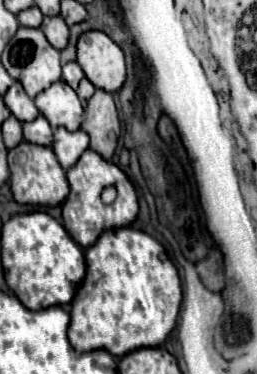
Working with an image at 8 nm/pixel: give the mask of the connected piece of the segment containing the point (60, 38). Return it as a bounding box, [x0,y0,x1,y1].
[41,17,69,49]

